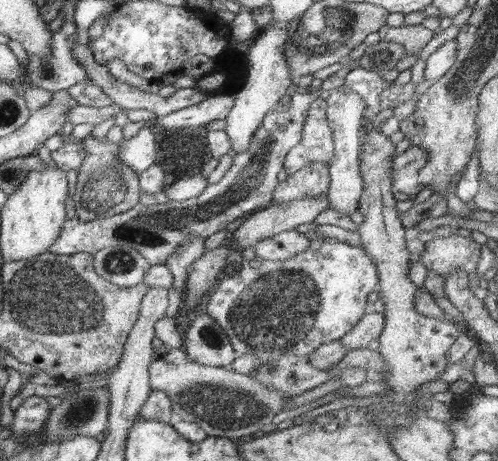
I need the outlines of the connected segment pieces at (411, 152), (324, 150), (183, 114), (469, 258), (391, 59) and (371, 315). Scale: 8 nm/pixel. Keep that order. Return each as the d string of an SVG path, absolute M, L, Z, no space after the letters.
M411 147L394 159L391 179L396 200L414 199L425 187L419 183L419 172L425 168L426 162L428 153L418 147Z
M322 98L310 104L301 137L302 140L288 152L284 160L283 168L286 176L302 171L312 163L330 166L334 153L334 137L327 119L327 104Z
M234 93L210 95L199 104L156 117L150 124L161 137L172 128L196 128L207 125L212 120L224 120L234 105L234 97Z
M450 236L425 242L425 249L416 256L427 269L440 276L453 270L465 270L470 276L476 272L481 245L470 237Z
M381 40L374 46L368 46L366 53L360 58L359 62L360 67L365 68L365 70L383 75L393 70L396 67L396 63L407 56L404 46Z
M370 309L360 322L342 338L344 348L349 350L368 347L372 340L379 340L385 325L385 313Z

